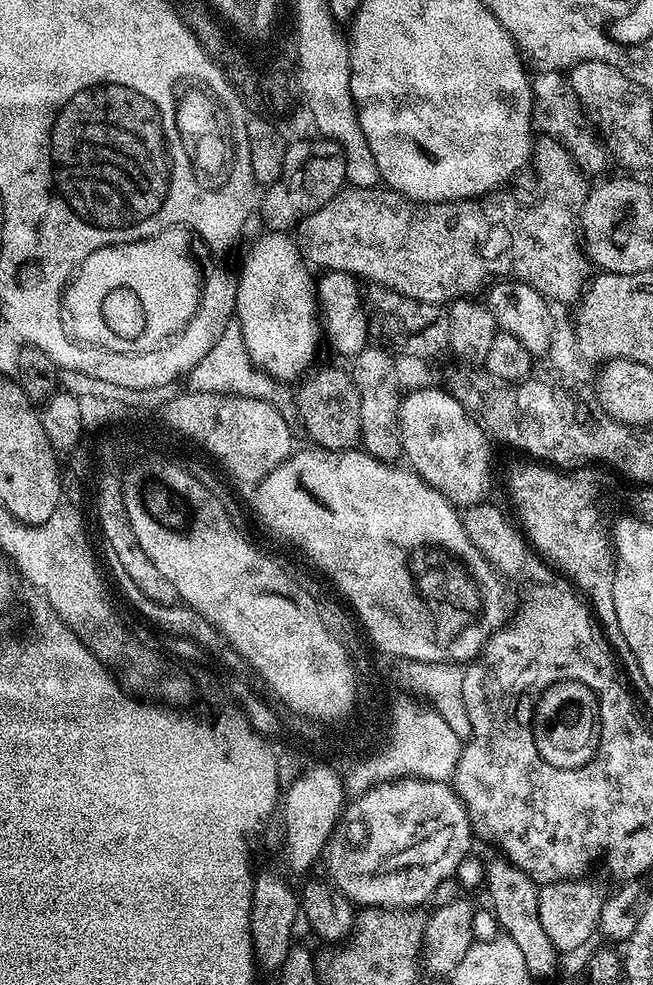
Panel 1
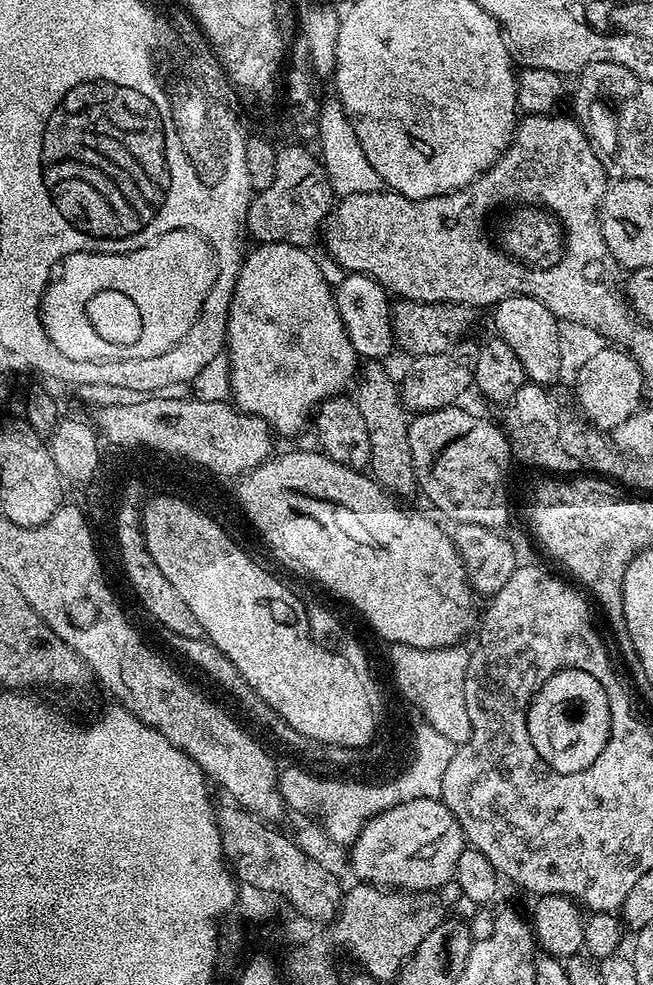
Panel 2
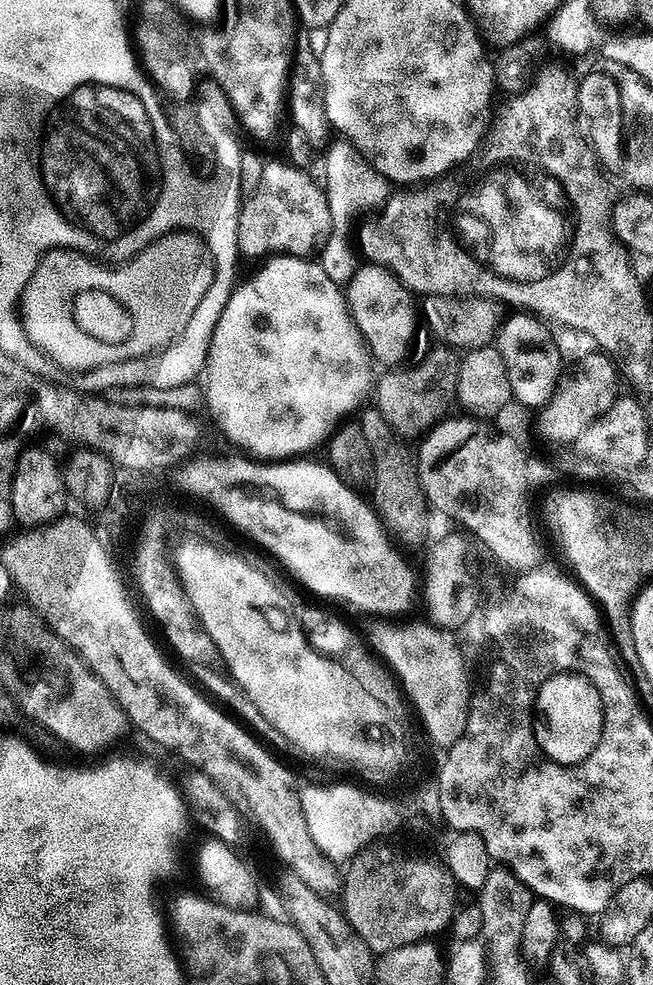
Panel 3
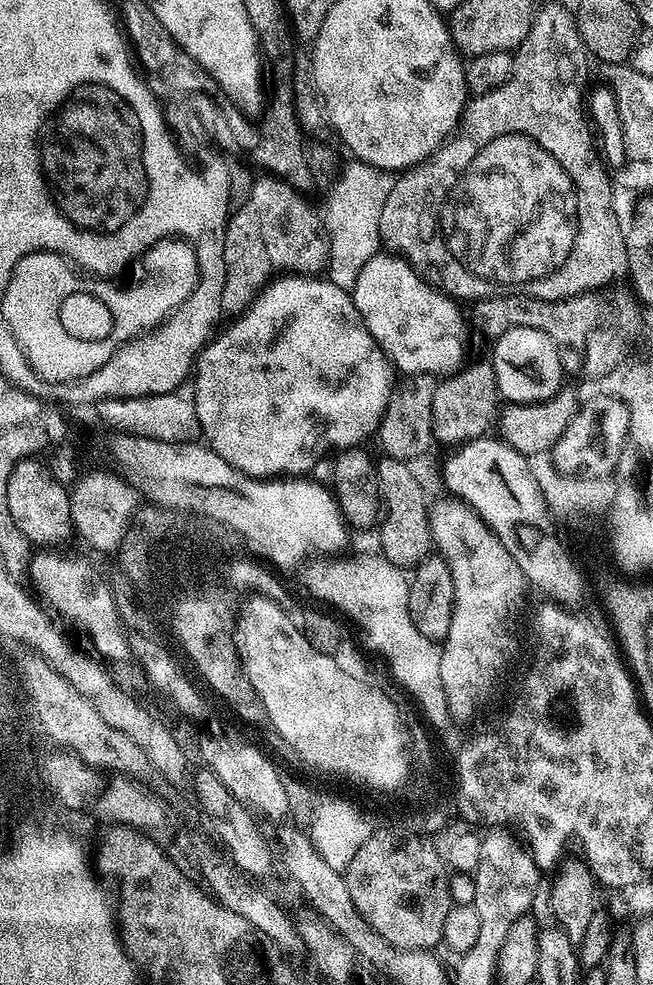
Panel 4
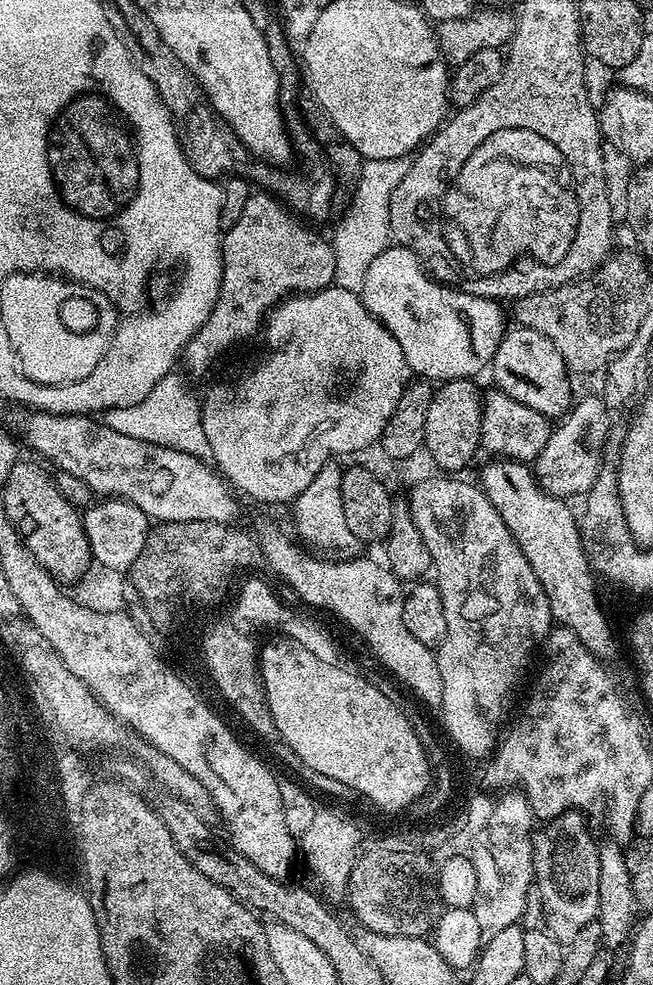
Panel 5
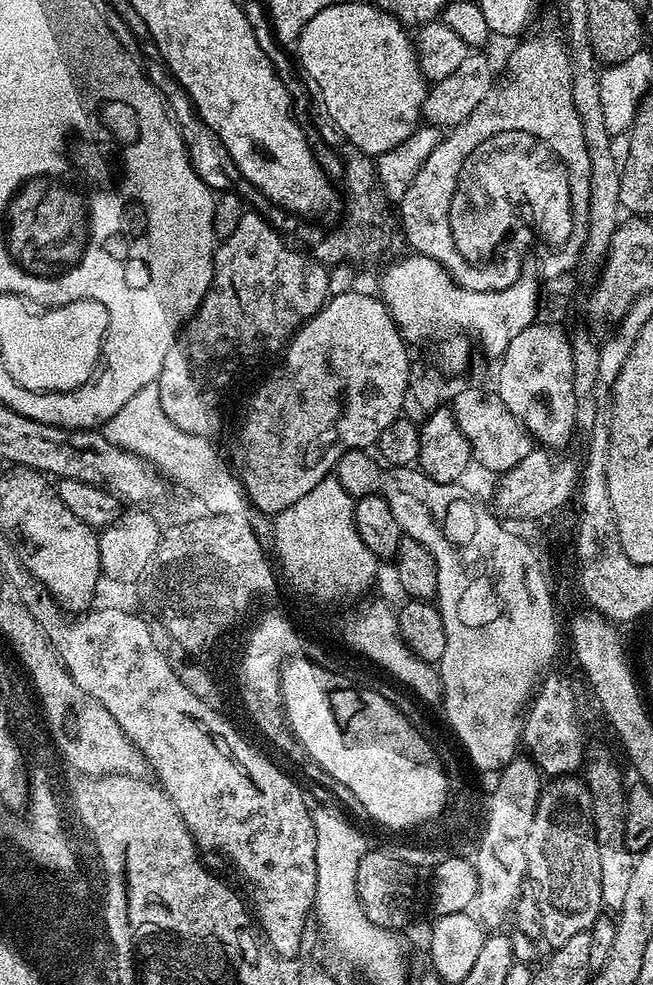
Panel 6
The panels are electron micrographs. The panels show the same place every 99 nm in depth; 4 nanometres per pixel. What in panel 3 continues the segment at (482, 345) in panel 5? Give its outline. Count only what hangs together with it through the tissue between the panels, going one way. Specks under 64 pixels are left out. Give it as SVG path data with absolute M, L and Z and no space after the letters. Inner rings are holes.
M364 262L357 267L352 275L352 281L346 286L348 308L352 311L354 322L360 333L364 335L364 341L368 343L368 351L377 361L384 366L400 366L405 363L408 351L412 348L412 339L416 336L416 300L417 297L405 284L396 277L389 268L383 268L380 264Z

